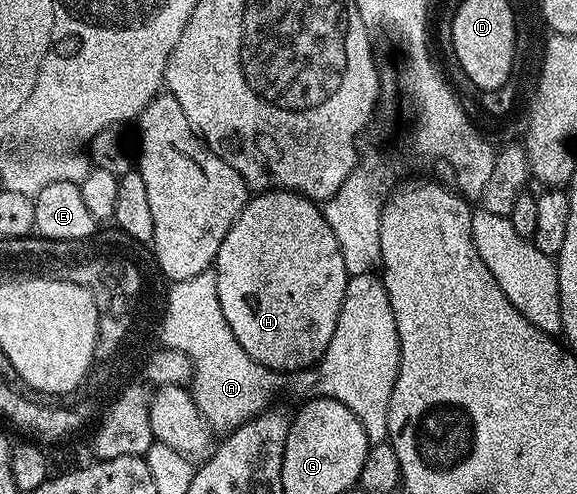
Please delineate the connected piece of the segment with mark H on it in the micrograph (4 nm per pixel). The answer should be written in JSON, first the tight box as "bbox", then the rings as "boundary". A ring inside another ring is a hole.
{"bbox":[216,189,348,371],"boundary":[[[272,189],[251,196],[228,235],[224,235],[224,243],[220,243],[216,272],[224,319],[228,319],[232,335],[240,339],[240,347],[252,359],[279,371],[301,371],[321,361],[336,331],[348,274],[344,255],[340,255],[340,243],[336,243],[325,212],[315,202],[288,189]]]}

